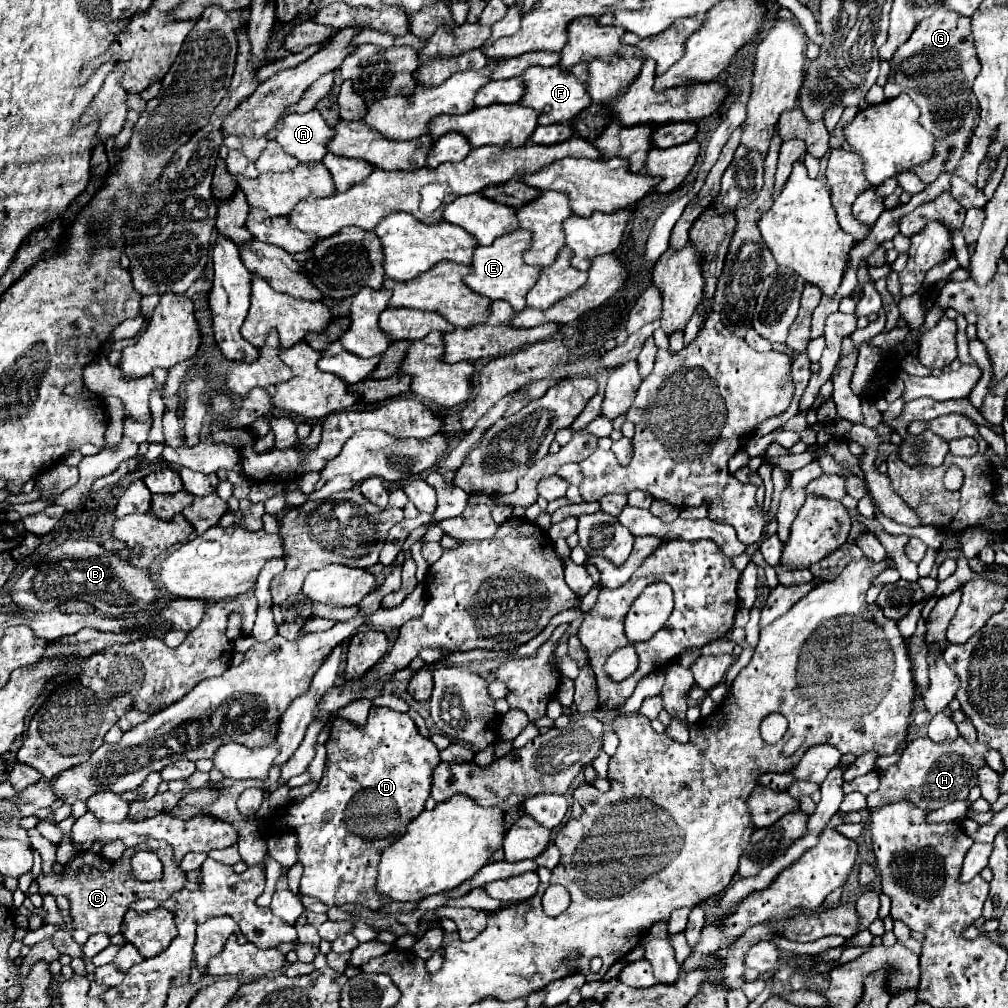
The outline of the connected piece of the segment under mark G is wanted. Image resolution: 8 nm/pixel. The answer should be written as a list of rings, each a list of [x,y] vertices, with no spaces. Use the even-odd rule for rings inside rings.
[[[943,7],[937,9],[929,19],[923,19],[915,27],[913,35],[895,51],[889,65],[891,69],[897,69],[897,73],[887,79],[883,87],[885,97],[893,99],[901,93],[913,97],[913,101],[921,107],[921,125],[937,139],[935,157],[913,169],[925,184],[931,184],[941,173],[955,171],[979,119],[977,97],[971,91],[979,73],[979,61],[975,57],[971,37],[971,19]]]

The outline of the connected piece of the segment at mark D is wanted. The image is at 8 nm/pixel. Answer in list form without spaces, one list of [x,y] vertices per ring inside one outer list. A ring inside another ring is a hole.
[[[371,707],[369,719],[363,727],[353,727],[347,719],[335,719],[331,727],[327,747],[327,763],[319,787],[303,801],[289,803],[281,811],[273,811],[267,819],[273,833],[293,833],[299,841],[299,863],[303,865],[303,877],[299,891],[303,895],[317,897],[325,905],[363,905],[383,917],[367,919],[375,931],[391,931],[397,937],[407,929],[397,923],[401,913],[415,913],[419,901],[383,901],[375,889],[377,865],[385,847],[403,837],[407,825],[425,809],[425,801],[431,793],[431,769],[441,761],[439,749],[431,739],[423,737],[413,719],[407,713],[397,713],[387,707]]]

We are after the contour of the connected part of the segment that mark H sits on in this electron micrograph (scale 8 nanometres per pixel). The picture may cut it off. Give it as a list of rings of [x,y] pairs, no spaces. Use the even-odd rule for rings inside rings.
[[[959,735],[955,741],[943,743],[931,743],[927,737],[915,739],[901,753],[895,769],[891,765],[889,769],[881,771],[881,785],[875,793],[867,797],[867,805],[869,809],[875,809],[901,799],[909,799],[923,809],[939,809],[957,799],[967,799],[969,789],[977,783],[977,771],[987,765],[987,751],[989,745],[983,745],[981,741],[969,743],[963,735]]]

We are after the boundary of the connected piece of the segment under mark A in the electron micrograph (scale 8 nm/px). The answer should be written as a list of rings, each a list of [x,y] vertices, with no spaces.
[[[315,109],[307,113],[289,113],[283,119],[283,127],[275,131],[275,141],[301,163],[321,161],[327,153],[327,137],[331,137],[331,127]]]

